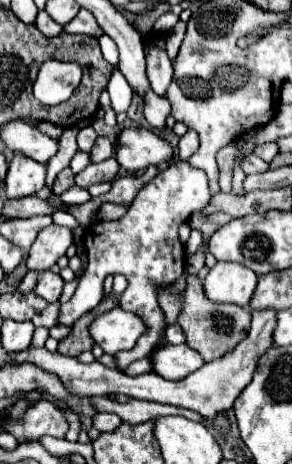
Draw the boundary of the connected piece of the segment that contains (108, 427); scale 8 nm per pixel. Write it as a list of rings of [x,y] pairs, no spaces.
[[[99,413],[95,419],[93,419],[93,425],[95,429],[99,431],[117,431],[117,425],[121,425],[121,417],[115,415],[115,413]]]

